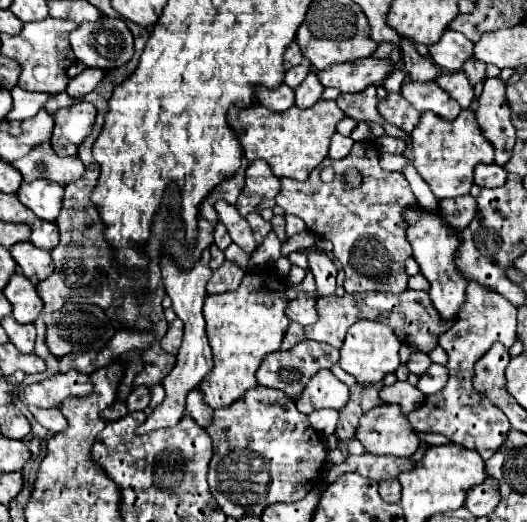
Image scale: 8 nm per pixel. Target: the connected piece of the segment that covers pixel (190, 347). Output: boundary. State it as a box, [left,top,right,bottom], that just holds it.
[137,248,213,434]

